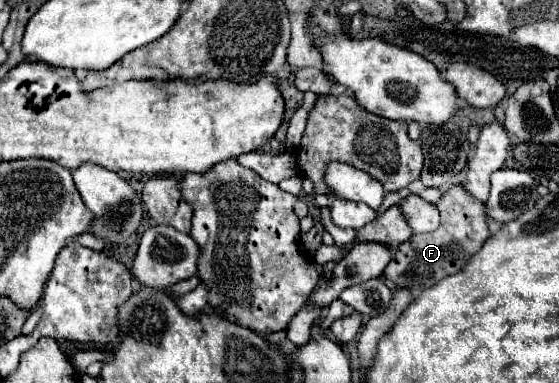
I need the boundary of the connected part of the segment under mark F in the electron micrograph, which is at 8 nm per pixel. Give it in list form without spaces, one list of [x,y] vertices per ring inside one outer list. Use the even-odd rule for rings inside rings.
[[[451,187],[447,189],[445,197],[437,203],[437,209],[441,213],[441,227],[433,233],[417,233],[409,241],[401,243],[401,247],[395,251],[395,255],[389,261],[385,277],[393,281],[397,287],[403,287],[413,293],[419,293],[435,283],[439,283],[449,273],[457,273],[465,261],[483,247],[483,243],[489,237],[489,229],[485,223],[485,205],[471,197],[463,187]]]

